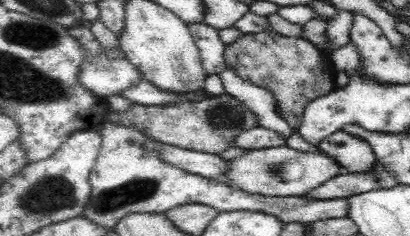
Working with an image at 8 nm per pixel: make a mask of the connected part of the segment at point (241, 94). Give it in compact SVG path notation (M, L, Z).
M231 67L224 68L219 76L222 78L225 93L245 103L256 116L259 126L288 138L293 134L294 129L277 111L276 98L272 92L243 81Z

